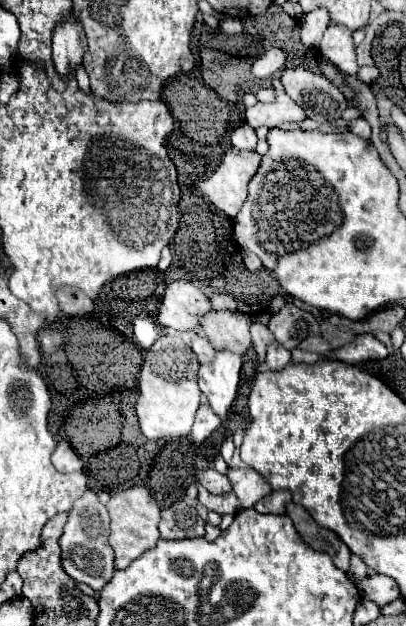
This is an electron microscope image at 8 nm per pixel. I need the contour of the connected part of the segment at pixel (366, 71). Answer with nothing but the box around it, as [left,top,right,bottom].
[358,66,379,84]

